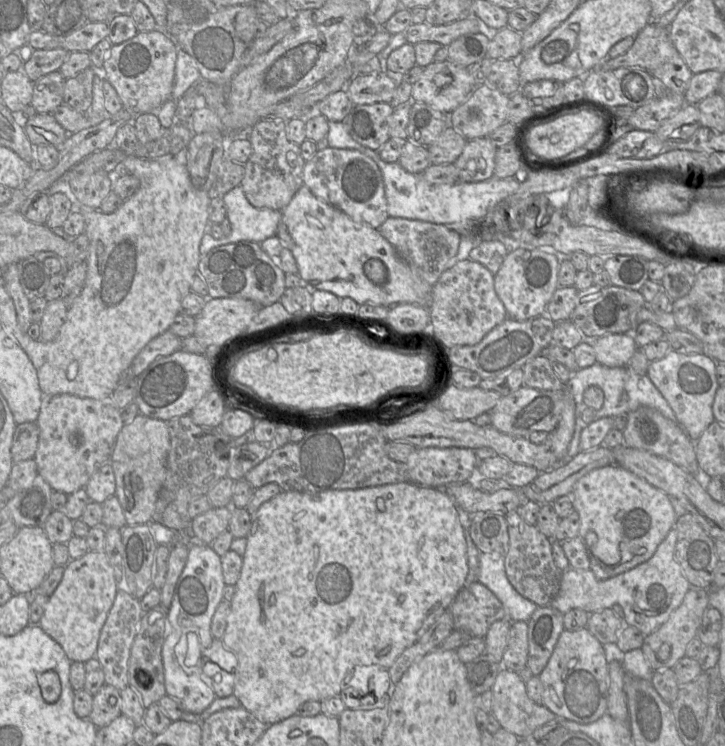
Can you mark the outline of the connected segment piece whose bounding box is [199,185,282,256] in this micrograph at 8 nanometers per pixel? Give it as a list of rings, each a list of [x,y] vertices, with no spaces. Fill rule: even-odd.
[[[241,185],[231,189],[222,198],[227,207],[227,218],[231,224],[231,233],[222,239],[215,239],[210,233],[206,232],[200,244],[201,256],[205,256],[217,246],[240,241],[261,243],[276,235],[282,217],[281,211],[252,206]]]

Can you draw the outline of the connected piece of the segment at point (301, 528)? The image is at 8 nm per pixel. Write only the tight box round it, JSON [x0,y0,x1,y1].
[222,482,468,725]

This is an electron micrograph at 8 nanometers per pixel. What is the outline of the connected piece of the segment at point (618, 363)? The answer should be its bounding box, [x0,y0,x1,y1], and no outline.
[590,333,638,367]

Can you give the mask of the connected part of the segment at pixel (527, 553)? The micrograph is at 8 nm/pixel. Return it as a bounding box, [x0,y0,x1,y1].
[504,511,562,607]

